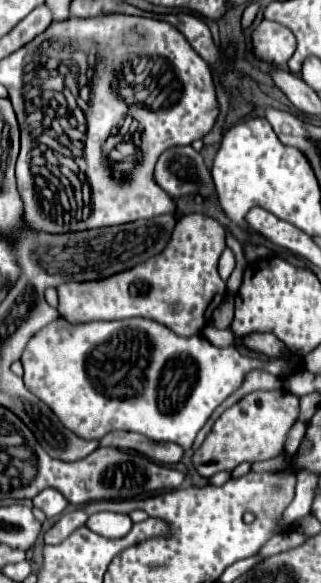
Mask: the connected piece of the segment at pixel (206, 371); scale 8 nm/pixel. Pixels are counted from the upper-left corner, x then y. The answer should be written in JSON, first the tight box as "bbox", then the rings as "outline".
{"bbox":[22,318,298,450],"outline":[[[64,318],[50,322],[38,334],[30,338],[22,352],[24,366],[24,384],[26,388],[38,396],[58,420],[86,440],[100,440],[104,434],[112,430],[128,430],[142,432],[150,440],[156,442],[174,442],[188,450],[204,426],[214,408],[230,396],[244,380],[244,374],[252,368],[264,368],[274,376],[290,376],[294,372],[294,360],[298,368],[298,356],[272,358],[262,362],[258,358],[250,358],[240,354],[234,346],[218,348],[212,346],[204,336],[182,338],[174,334],[170,328],[146,320],[146,318],[128,318],[114,322],[86,322],[86,324],[70,324]]]}

